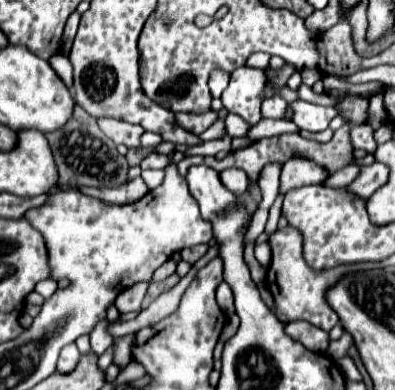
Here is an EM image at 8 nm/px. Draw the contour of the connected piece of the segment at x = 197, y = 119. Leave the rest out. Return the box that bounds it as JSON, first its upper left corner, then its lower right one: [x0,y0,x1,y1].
[175,110,219,134]

